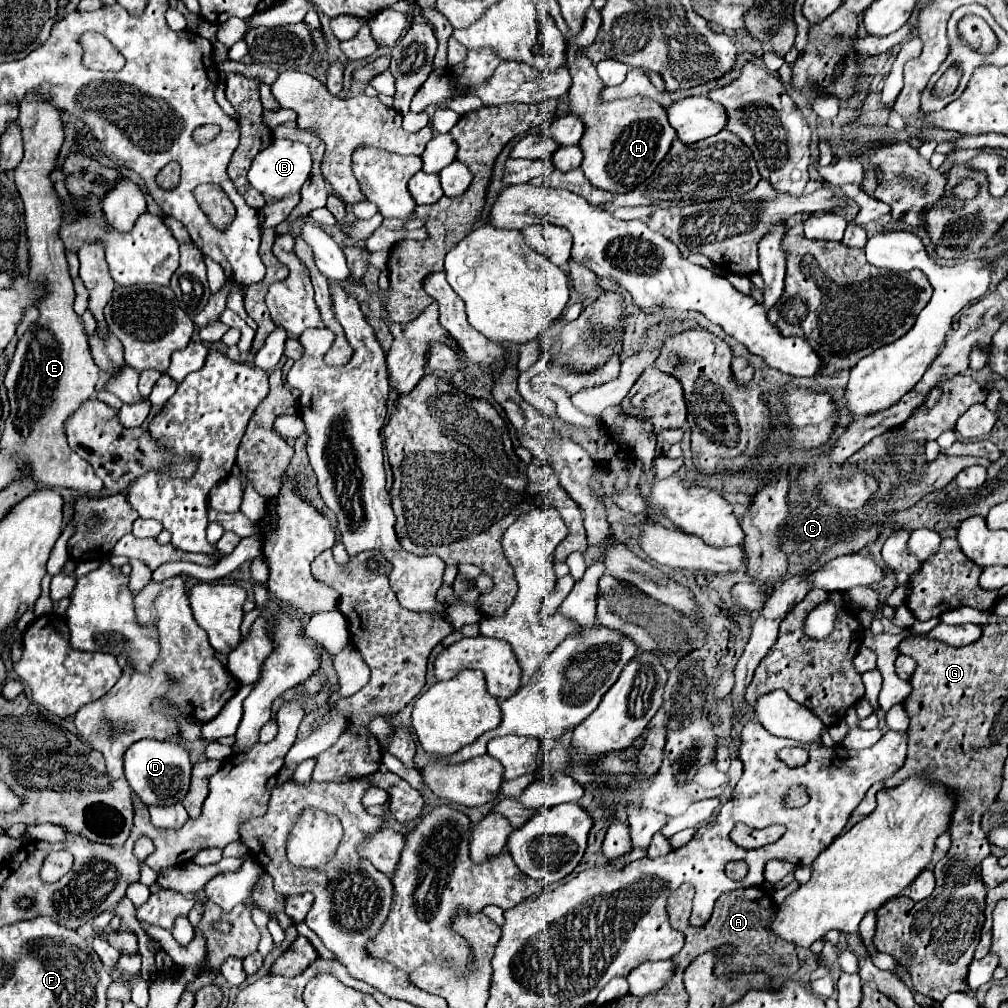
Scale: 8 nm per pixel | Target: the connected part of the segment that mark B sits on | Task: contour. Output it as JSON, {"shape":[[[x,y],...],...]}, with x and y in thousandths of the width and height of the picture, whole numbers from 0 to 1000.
{"shape":[[[273,139],[265,149],[253,155],[251,165],[247,169],[247,181],[259,192],[265,192],[269,196],[281,196],[283,192],[297,190],[301,181],[307,177],[307,171],[309,171],[309,153],[305,145],[291,139]]]}

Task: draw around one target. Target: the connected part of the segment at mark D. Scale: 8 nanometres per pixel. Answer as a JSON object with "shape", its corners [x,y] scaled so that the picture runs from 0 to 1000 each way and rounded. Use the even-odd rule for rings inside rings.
{"shape":[[[138,734],[130,738],[130,742],[122,750],[124,774],[130,784],[140,792],[142,798],[150,800],[166,800],[180,796],[188,784],[189,772],[189,756],[188,748],[182,740],[174,736],[158,736],[158,734]]]}

